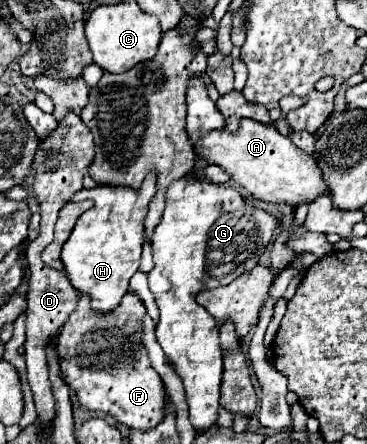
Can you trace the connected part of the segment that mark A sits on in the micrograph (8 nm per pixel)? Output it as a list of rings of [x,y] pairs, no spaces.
[[[242,120],[236,134],[228,130],[216,130],[206,134],[196,144],[196,154],[206,158],[210,164],[224,168],[232,180],[246,188],[254,198],[264,202],[278,202],[298,208],[304,202],[314,202],[316,198],[328,194],[328,186],[322,178],[318,162],[296,148],[288,136],[282,136],[274,126],[266,126],[254,120]]]

